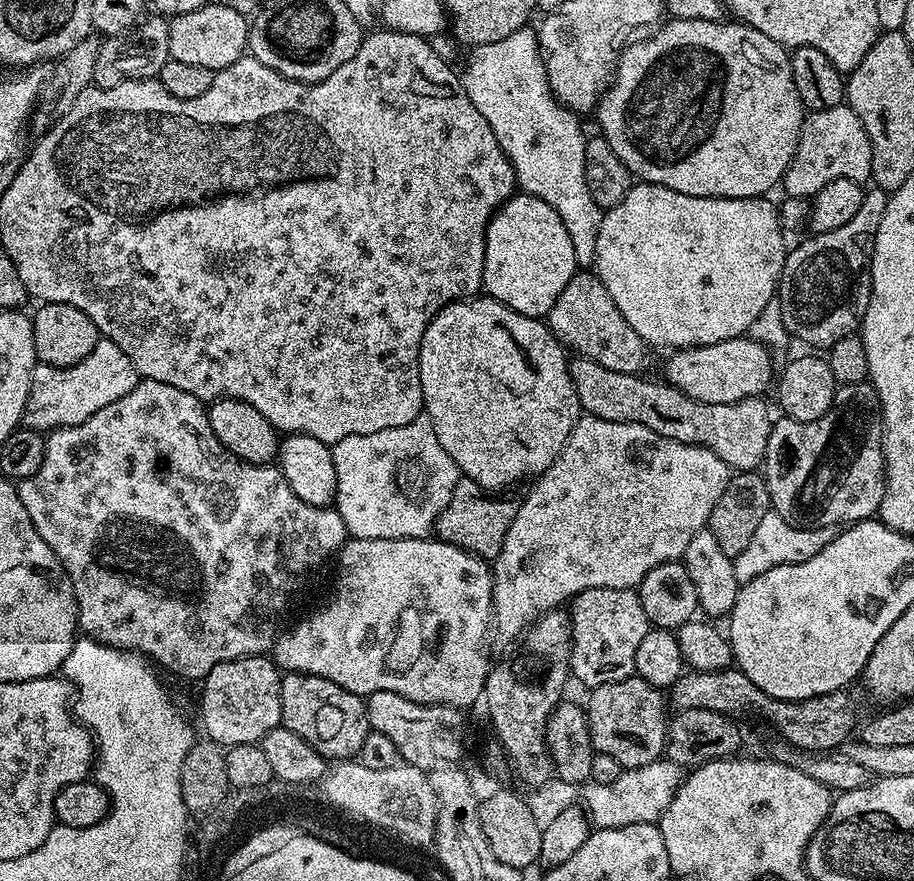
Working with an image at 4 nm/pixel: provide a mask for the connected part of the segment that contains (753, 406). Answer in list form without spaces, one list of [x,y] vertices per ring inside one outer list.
[[[576,358],[569,363],[568,372],[572,375],[574,390],[580,399],[581,409],[587,415],[597,416],[610,422],[630,422],[641,424],[654,434],[664,436],[668,440],[677,440],[683,444],[696,444],[699,448],[710,450],[726,462],[729,469],[736,472],[751,472],[759,469],[764,462],[766,454],[766,442],[770,438],[770,430],[774,423],[774,416],[768,413],[768,408],[763,404],[763,399],[753,398],[750,400],[739,400],[729,404],[707,404],[698,402],[682,390],[678,390],[667,382],[655,384],[652,380],[643,380],[640,374],[622,374],[618,370],[606,370],[606,366],[598,366],[598,362]]]

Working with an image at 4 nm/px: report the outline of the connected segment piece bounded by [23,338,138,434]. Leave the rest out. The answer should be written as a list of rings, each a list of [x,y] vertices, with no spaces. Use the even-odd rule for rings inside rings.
[[[100,339],[98,346],[82,362],[72,368],[55,368],[49,364],[37,363],[32,372],[32,389],[28,395],[28,408],[24,411],[23,423],[37,432],[49,433],[53,428],[69,428],[86,422],[102,406],[126,398],[138,382],[134,362],[118,350],[112,340]]]

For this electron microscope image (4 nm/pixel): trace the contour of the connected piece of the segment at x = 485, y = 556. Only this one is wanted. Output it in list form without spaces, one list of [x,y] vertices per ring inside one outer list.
[[[461,478],[456,484],[450,502],[436,519],[435,535],[448,544],[458,546],[467,552],[473,552],[481,560],[489,562],[495,560],[506,538],[506,530],[510,530],[510,522],[514,522],[517,505],[515,499],[499,500],[496,496],[499,495],[489,494],[472,480]]]

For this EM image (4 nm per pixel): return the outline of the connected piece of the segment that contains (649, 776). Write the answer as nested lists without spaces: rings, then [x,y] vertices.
[[[667,758],[646,766],[623,769],[610,783],[587,783],[580,789],[581,809],[596,828],[621,828],[634,824],[653,824],[659,821],[666,807],[673,801],[684,777],[681,765]]]

